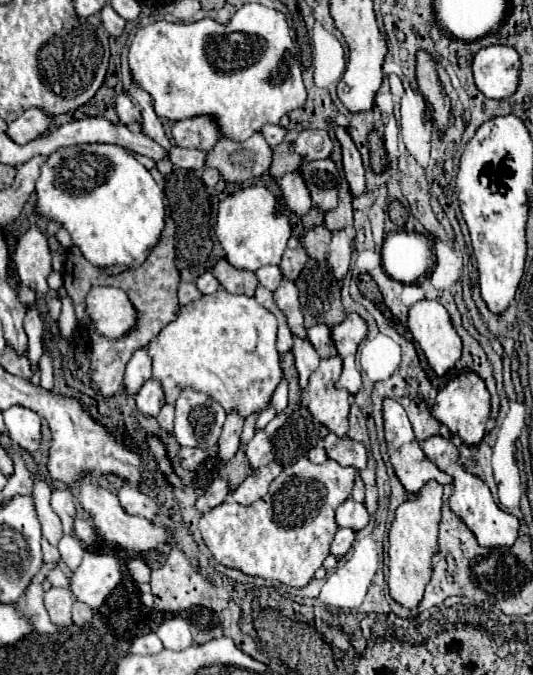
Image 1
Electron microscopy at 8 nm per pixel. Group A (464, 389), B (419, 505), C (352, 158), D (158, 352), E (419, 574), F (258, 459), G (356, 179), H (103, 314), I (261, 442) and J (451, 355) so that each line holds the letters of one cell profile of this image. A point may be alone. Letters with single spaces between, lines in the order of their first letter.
A
B E
C G
D
F I
H
J

